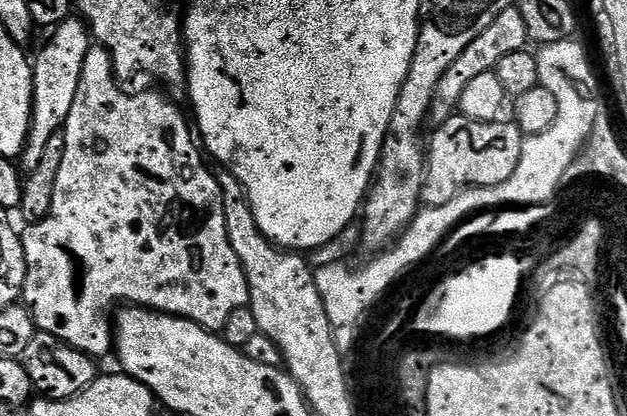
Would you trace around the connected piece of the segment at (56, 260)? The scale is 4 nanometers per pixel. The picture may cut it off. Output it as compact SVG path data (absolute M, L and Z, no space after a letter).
M101 45L90 46L88 57L84 57L84 69L80 73L80 89L76 93L76 101L72 101L72 113L68 113L68 121L64 128L66 136L64 161L60 161L60 173L56 173L56 189L52 193L50 215L39 223L29 224L25 228L27 231L21 232L22 248L26 258L26 280L22 286L21 298L24 300L26 310L34 318L35 328L44 333L52 333L52 337L60 337L60 341L80 349L91 357L98 357L102 351L102 330L105 327L107 330L108 327L106 311L113 312L114 303L144 307L151 311L160 311L163 315L176 315L180 319L187 319L200 325L206 331L220 333L224 329L224 321L232 317L232 309L240 309L250 302L246 274L228 241L222 186L218 184L218 175L206 168L207 160L196 142L196 135L187 112L185 115L169 99L171 96L161 90L129 95L128 92L122 91L117 81L119 82L114 70L114 56L110 54L110 50Z

